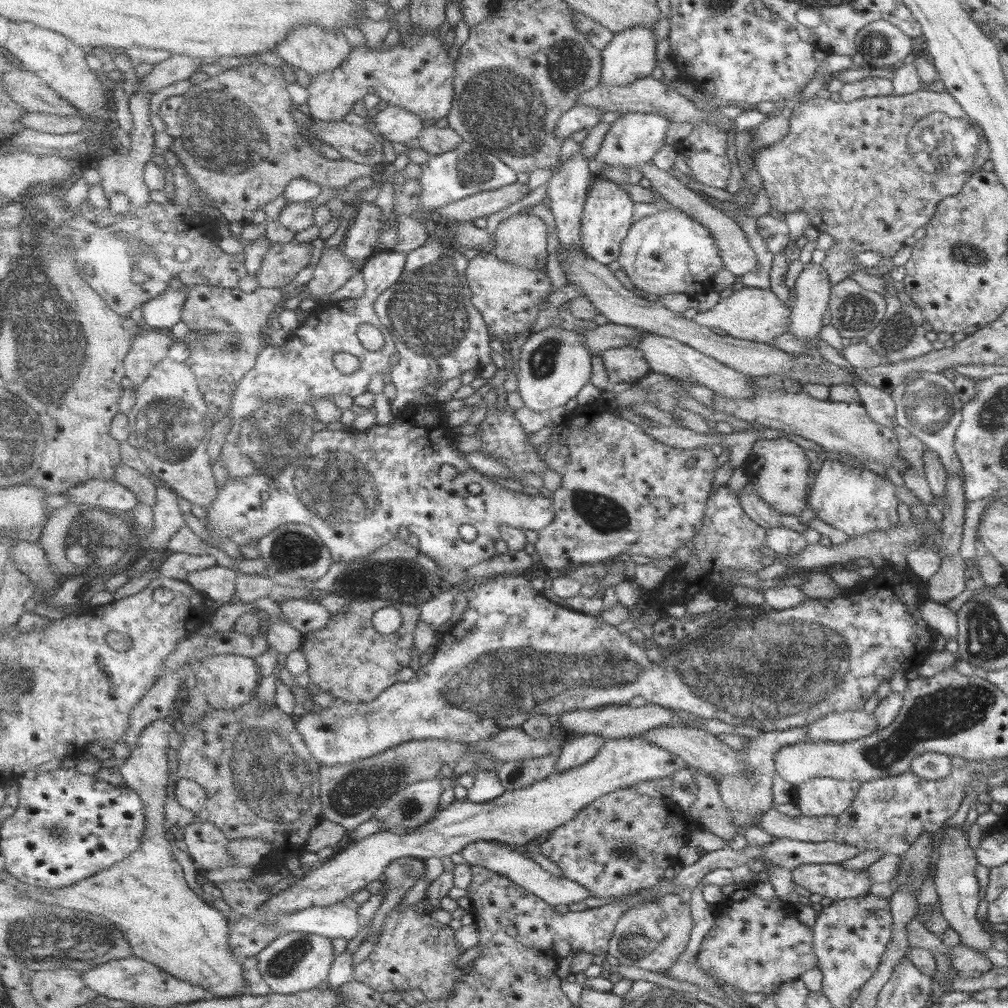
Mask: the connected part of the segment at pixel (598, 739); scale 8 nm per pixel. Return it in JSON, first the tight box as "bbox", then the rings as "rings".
{"bbox":[556,734,606,773],"rings":[[[598,734],[572,736],[556,753],[558,756],[557,773],[587,764],[599,755],[605,747],[606,739]]]}

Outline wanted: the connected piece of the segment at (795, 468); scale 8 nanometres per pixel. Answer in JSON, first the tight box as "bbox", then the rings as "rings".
{"bbox":[742,437,810,516],"rings":[[[787,437],[758,439],[752,443],[749,457],[742,464],[749,474],[749,484],[753,486],[759,500],[781,516],[798,516],[805,509],[805,486],[810,462],[803,449]]]}

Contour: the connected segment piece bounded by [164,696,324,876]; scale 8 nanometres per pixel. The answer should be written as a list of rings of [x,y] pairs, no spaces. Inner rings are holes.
[[[254,696],[243,707],[214,710],[204,714],[202,722],[186,727],[188,731],[184,734],[184,741],[177,753],[178,769],[170,774],[168,782],[168,797],[164,807],[168,830],[171,826],[185,828],[188,824],[203,819],[215,823],[231,841],[245,838],[268,840],[275,849],[263,858],[264,866],[255,870],[253,876],[286,867],[288,858],[298,859],[304,851],[308,851],[308,839],[312,838],[314,829],[324,819],[320,797],[322,764],[312,755],[305,738],[297,730],[295,718],[282,712],[277,705]],[[182,778],[196,780],[209,794],[207,806],[199,812],[187,812],[176,798],[176,786]]]

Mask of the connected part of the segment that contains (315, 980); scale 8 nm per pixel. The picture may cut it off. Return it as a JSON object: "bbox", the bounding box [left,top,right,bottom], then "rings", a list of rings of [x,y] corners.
{"bbox":[257,932,336,995],"rings":[[[303,932],[282,934],[257,955],[258,968],[263,980],[275,993],[284,995],[321,987],[323,982],[329,981],[329,974],[336,958],[335,946],[331,939]]]}

